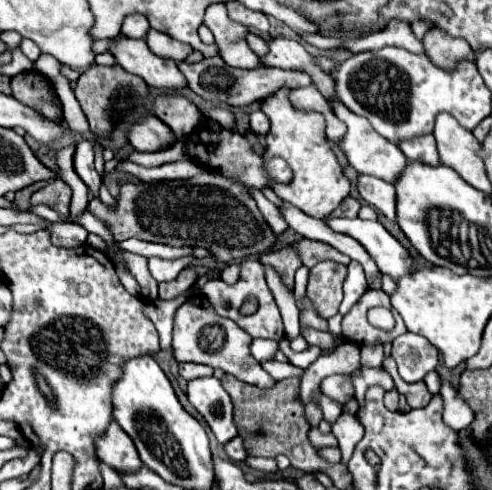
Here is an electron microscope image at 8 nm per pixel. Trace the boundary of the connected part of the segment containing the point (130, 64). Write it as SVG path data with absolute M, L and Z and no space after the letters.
M122 36L120 40L112 40L110 54L116 58L116 64L126 72L140 76L148 86L154 88L186 88L186 80L178 70L178 64L166 58L156 56L146 40L136 40Z

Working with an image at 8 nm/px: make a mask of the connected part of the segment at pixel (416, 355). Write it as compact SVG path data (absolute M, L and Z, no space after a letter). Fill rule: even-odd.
M406 332L392 342L392 358L398 364L398 372L406 382L422 380L438 364L438 352L428 340Z

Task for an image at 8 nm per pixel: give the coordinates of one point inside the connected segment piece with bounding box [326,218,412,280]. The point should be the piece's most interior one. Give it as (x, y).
(390, 256)

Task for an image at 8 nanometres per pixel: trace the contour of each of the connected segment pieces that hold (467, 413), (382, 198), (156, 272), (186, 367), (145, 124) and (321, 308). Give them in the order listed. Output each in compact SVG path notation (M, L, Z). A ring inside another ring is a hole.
M440 376L442 386L440 386L440 396L444 400L444 422L452 428L452 430L464 430L468 428L468 424L472 424L474 412L472 408L458 396L456 388L452 386L452 382L444 376Z
M358 174L356 188L360 192L360 198L366 200L370 206L380 210L388 220L396 218L396 192L390 182L384 182L376 176Z
M193 256L176 258L176 260L160 260L160 258L148 258L148 270L158 282L168 282L174 280L190 262L193 262Z
M180 364L180 376L186 378L186 380L194 380L194 378L200 378L200 376L212 376L212 368L210 366L204 366L204 364Z
M152 114L144 116L128 130L128 142L134 146L134 150L140 152L156 152L170 140L172 140L172 130Z
M318 262L310 270L306 296L312 300L312 306L316 308L316 314L320 318L328 320L330 316L338 314L340 302L344 298L342 284L346 280L346 266L338 262Z

